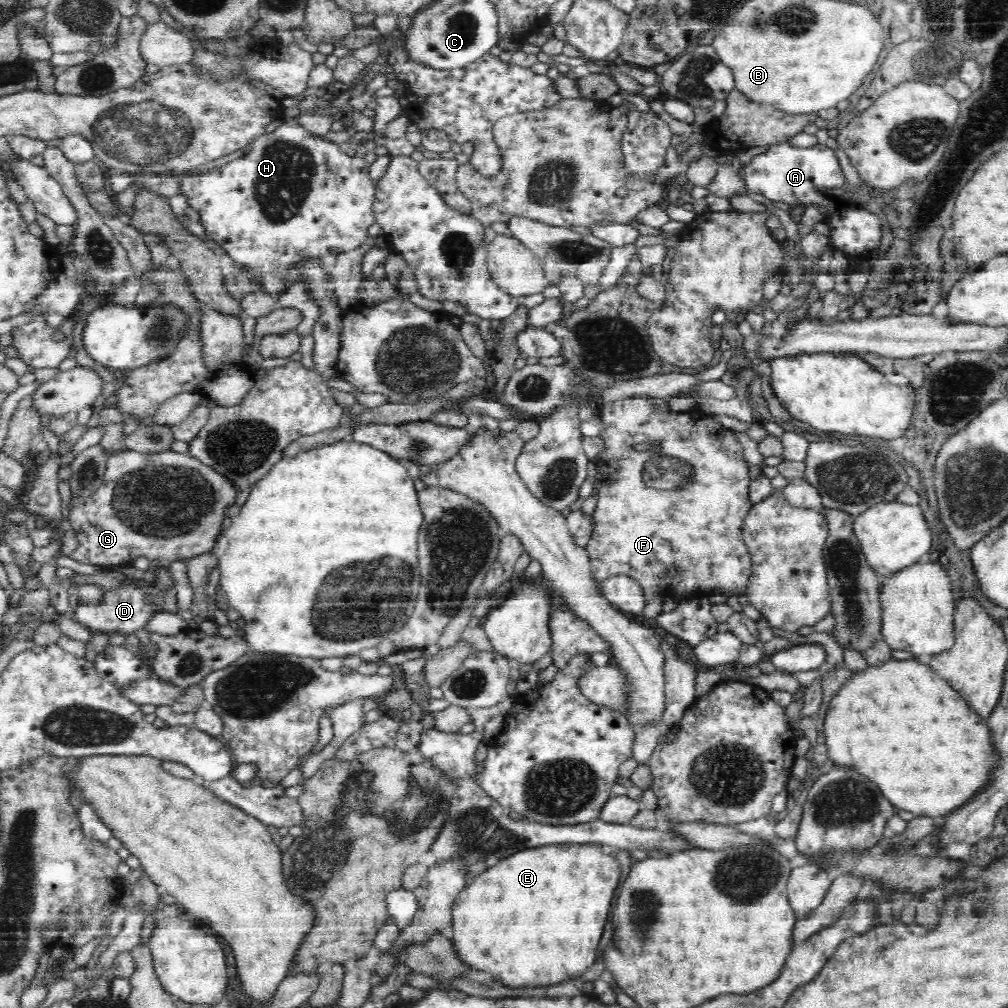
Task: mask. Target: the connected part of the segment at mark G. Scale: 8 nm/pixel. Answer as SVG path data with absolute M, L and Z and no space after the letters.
M133 450L116 451L107 457L107 465L103 476L103 482L100 488L90 496L90 498L72 498L70 502L70 512L68 512L68 522L74 529L78 546L72 550L69 558L73 558L84 564L93 564L102 566L104 570L109 568L128 564L129 566L134 559L139 556L149 558L150 569L158 567L169 567L171 562L175 560L186 561L189 558L203 555L212 551L217 542L217 537L222 532L222 521L226 518L226 508L232 506L236 500L238 486L234 485L233 481L228 482L228 477L222 476L217 469L210 468L207 464L202 464L202 461L190 456L189 453L174 452L166 450L166 452L156 452L156 454L140 454Z

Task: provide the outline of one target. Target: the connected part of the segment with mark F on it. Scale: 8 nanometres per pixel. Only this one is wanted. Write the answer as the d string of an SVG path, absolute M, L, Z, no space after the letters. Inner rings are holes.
M630 397L622 400L615 400L610 403L597 405L597 412L601 416L603 429L599 436L604 440L604 450L593 459L596 465L596 480L594 482L594 493L598 496L597 505L591 514L593 518L592 534L589 543L585 546L590 559L592 576L599 583L609 577L616 575L631 576L636 582L641 584L647 602L654 599L661 599L667 595L670 598L682 600L685 597L695 595L709 595L714 599L723 599L729 596L742 595L749 581L752 572L752 561L746 543L742 542L740 530L744 518L752 508L750 502L750 485L752 480L748 475L750 465L742 453L742 445L732 429L726 429L722 423L716 421L715 413L704 412L699 408L677 413L668 410L658 410L652 406L647 397ZM646 442L657 442L658 448L651 451L635 451L632 446L635 444L646 444Z

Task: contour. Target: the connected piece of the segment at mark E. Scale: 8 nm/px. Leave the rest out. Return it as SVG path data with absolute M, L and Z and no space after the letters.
M546 844L516 852L484 870L458 892L450 926L458 959L472 969L490 972L496 982L508 988L552 986L577 978L596 962L598 942L618 884L620 866L612 856L602 854L600 844Z

